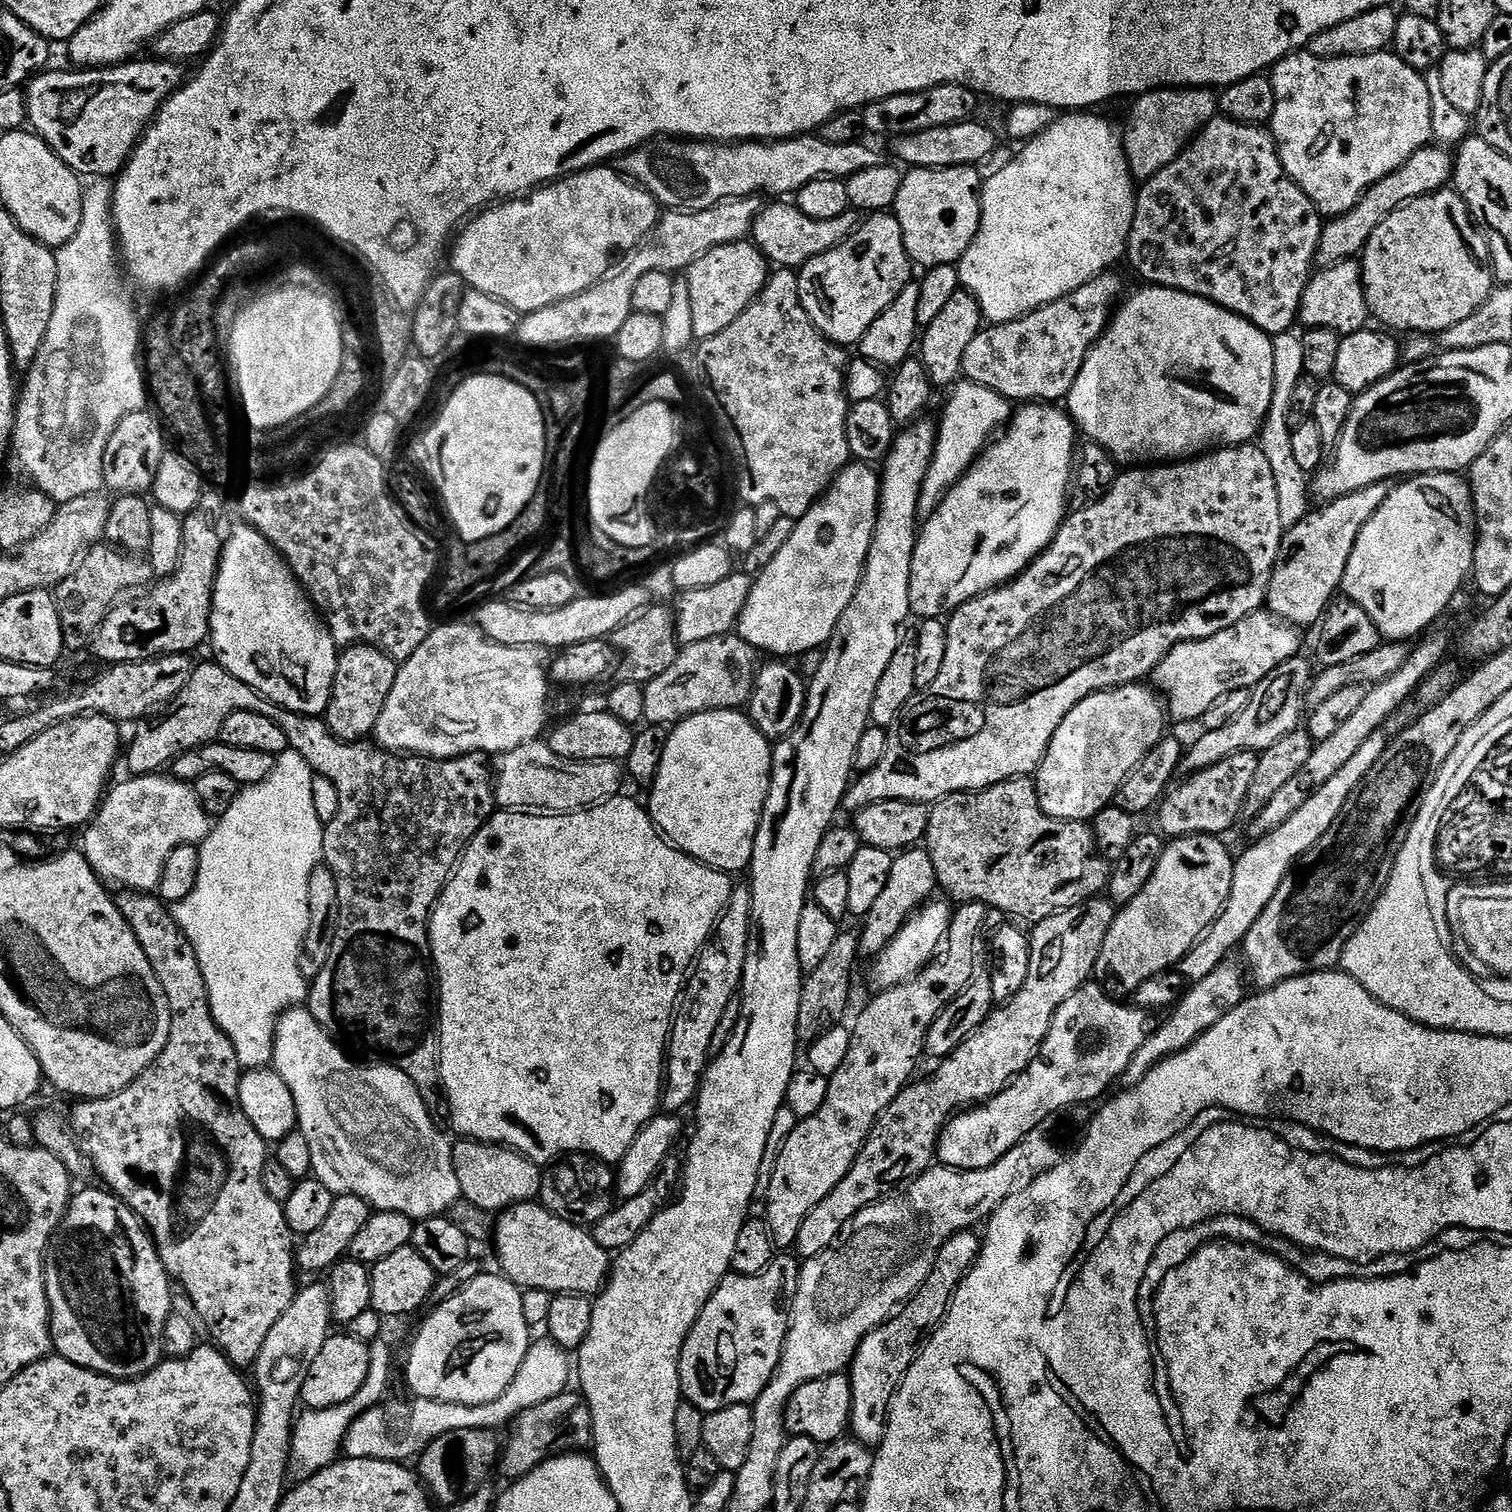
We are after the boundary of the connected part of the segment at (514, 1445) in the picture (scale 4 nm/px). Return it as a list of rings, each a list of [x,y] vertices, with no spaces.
[[[566,1390],[562,1394],[558,1394],[554,1398],[550,1398],[546,1402],[542,1402],[538,1406],[534,1406],[530,1410],[526,1410],[525,1412],[520,1413],[519,1416],[517,1416],[514,1420],[511,1421],[510,1429],[512,1428],[512,1433],[509,1434],[508,1440],[506,1436],[506,1443],[503,1445],[502,1448],[502,1455],[499,1457],[498,1460],[498,1468],[500,1471],[500,1468],[502,1471],[504,1471],[505,1481],[511,1482],[513,1480],[521,1480],[526,1474],[530,1474],[532,1471],[534,1471],[539,1464],[541,1464],[544,1460],[549,1460],[551,1456],[559,1456],[566,1452],[571,1452],[573,1450],[584,1450],[589,1447],[589,1445],[592,1444],[592,1411],[590,1410],[590,1406],[588,1403],[584,1400],[583,1395],[579,1391],[576,1390]]]

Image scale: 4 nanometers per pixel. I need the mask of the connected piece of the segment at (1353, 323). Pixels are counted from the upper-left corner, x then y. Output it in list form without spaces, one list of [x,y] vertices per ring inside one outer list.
[[[1359,259],[1343,260],[1329,268],[1313,271],[1300,303],[1299,323],[1305,329],[1334,330],[1340,337],[1363,332],[1369,327],[1370,313],[1364,289],[1364,269]]]

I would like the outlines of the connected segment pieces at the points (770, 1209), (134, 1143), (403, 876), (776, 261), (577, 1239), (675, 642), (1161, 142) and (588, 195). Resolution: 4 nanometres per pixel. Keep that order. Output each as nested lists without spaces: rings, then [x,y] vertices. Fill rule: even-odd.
[[[983,904],[959,905],[952,913],[952,924],[945,936],[944,944],[948,953],[944,958],[939,957],[927,964],[913,979],[893,988],[877,991],[872,1004],[861,1010],[856,1025],[851,1025],[850,1051],[846,1053],[842,1066],[829,1079],[828,1093],[821,1109],[817,1114],[810,1114],[810,1118],[799,1121],[793,1133],[786,1138],[785,1144],[776,1153],[776,1165],[773,1167],[773,1177],[770,1179],[770,1188],[764,1204],[768,1205],[765,1206],[763,1215],[768,1221],[772,1242],[777,1249],[788,1250],[795,1245],[798,1226],[802,1226],[806,1214],[810,1214],[810,1210],[814,1210],[814,1206],[818,1206],[818,1202],[822,1202],[822,1198],[826,1198],[826,1194],[830,1194],[830,1190],[834,1190],[834,1186],[838,1186],[838,1182],[846,1178],[876,1120],[886,1110],[886,1106],[890,1106],[890,1102],[898,1098],[900,1091],[908,1087],[913,1079],[912,1071],[916,1068],[916,1059],[923,1057],[925,1053],[925,1039],[934,1018],[967,986],[978,971],[976,935],[988,915],[989,909]]]
[[[128,890],[119,894],[115,897],[116,905],[130,930],[134,930],[142,950],[146,950],[162,990],[166,990],[172,1029],[160,1057],[134,1083],[113,1096],[77,1103],[77,1108],[70,1112],[72,1132],[85,1161],[105,1180],[107,1191],[120,1197],[146,1225],[164,1269],[177,1285],[184,1287],[192,1303],[191,1311],[203,1327],[204,1324],[208,1327],[209,1334],[216,1339],[215,1347],[238,1370],[251,1369],[262,1350],[262,1342],[266,1342],[266,1334],[290,1310],[290,1302],[294,1302],[298,1291],[294,1234],[284,1217],[284,1205],[266,1194],[262,1182],[262,1170],[270,1159],[270,1144],[260,1137],[240,1109],[236,1092],[240,1089],[242,1069],[230,1038],[216,1025],[194,946],[163,900]]]
[[[209,662],[197,663],[180,693],[135,725],[132,745],[126,748],[129,773],[132,776],[159,773],[163,764],[164,767],[171,765],[183,752],[219,741],[222,722],[235,712],[263,714],[270,718],[270,722],[278,722],[286,734],[289,749],[302,754],[313,773],[330,778],[338,790],[338,814],[324,825],[322,860],[334,874],[334,882],[338,882],[340,917],[336,919],[330,962],[326,962],[322,974],[311,981],[306,1001],[308,1011],[323,1028],[331,1030],[337,1037],[356,1040],[351,1048],[353,1053],[361,1052],[368,1056],[364,1058],[387,1062],[405,1072],[429,1109],[436,1110],[442,1104],[440,1033],[428,925],[432,923],[436,901],[452,879],[464,849],[497,811],[494,768],[489,753],[467,752],[465,756],[437,760],[435,756],[389,752],[375,742],[340,740],[321,717],[286,710],[246,686],[246,682],[234,678],[234,674],[220,664]]]
[[[772,202],[769,208],[768,205],[761,207],[752,227],[750,240],[773,265],[798,270],[810,258],[836,248],[842,241],[847,240],[848,235],[856,229],[857,223],[857,213],[852,210],[838,214],[838,218],[819,220],[812,218],[810,214],[802,214],[802,210],[795,203]]]
[[[539,1202],[515,1204],[513,1208],[505,1208],[499,1213],[494,1229],[495,1244],[496,1256],[500,1259],[499,1271],[521,1290],[533,1288],[553,1294],[578,1292],[582,1296],[591,1297],[603,1289],[610,1271],[610,1253],[594,1242],[587,1227],[558,1218]]]
[[[655,604],[645,608],[612,632],[610,643],[622,657],[618,664],[618,676],[620,672],[621,681],[646,685],[658,678],[658,674],[666,674],[666,670],[670,670],[670,666],[674,666],[678,658],[682,645],[676,637],[673,609]]]
[[[1211,87],[1156,88],[1135,97],[1133,104],[1136,105],[1132,108],[1128,129],[1125,127],[1122,135],[1128,168],[1140,182],[1170,166],[1170,162],[1192,143],[1192,137],[1218,115],[1218,96]]]
[[[597,166],[588,168],[585,172],[576,172],[573,176],[566,176],[562,180],[557,180],[550,184],[545,184],[519,198],[513,198],[503,202],[497,202],[471,217],[459,229],[454,243],[450,248],[450,260],[452,256],[451,271],[457,272],[463,278],[465,285],[471,291],[490,294],[502,302],[506,302],[518,314],[527,314],[534,310],[542,310],[559,300],[570,298],[574,294],[582,294],[588,288],[605,279],[609,275],[608,263],[612,260],[612,252],[624,252],[635,249],[655,229],[662,215],[662,205],[648,193],[639,183],[625,178],[615,167]]]

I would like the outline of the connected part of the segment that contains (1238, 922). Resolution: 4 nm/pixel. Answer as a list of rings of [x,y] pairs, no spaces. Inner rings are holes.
[[[1396,718],[1390,719],[1386,721],[1383,728],[1374,730],[1374,734],[1370,734],[1368,741],[1346,761],[1346,766],[1342,766],[1338,774],[1334,774],[1334,778],[1330,778],[1330,782],[1326,782],[1326,786],[1314,790],[1314,794],[1310,794],[1310,798],[1306,798],[1306,803],[1295,814],[1290,814],[1290,818],[1286,818],[1282,826],[1253,839],[1251,841],[1253,844],[1241,856],[1235,857],[1230,894],[1226,898],[1223,910],[1209,926],[1208,931],[1196,941],[1196,945],[1179,962],[1178,972],[1181,972],[1188,982],[1206,978],[1206,974],[1218,970],[1218,966],[1231,957],[1228,955],[1235,948],[1237,951],[1243,945],[1250,930],[1254,930],[1254,922],[1262,918],[1262,910],[1270,906],[1270,898],[1274,898],[1278,886],[1282,886],[1282,878],[1286,878],[1286,874],[1296,865],[1300,856],[1306,854],[1306,850],[1313,848],[1318,838],[1326,834],[1326,830],[1330,830],[1334,818],[1342,814],[1342,806],[1346,806],[1350,794],[1354,794],[1362,778],[1370,774],[1378,758],[1382,758],[1382,754],[1388,749],[1390,738],[1401,731],[1402,724],[1398,721],[1399,719]]]

